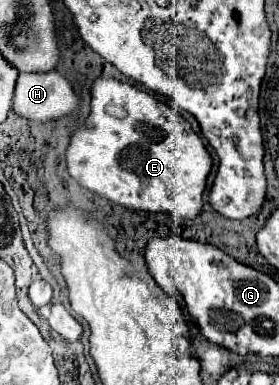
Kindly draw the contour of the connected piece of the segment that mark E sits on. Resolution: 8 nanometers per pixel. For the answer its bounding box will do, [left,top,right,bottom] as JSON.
[67,76,213,218]

